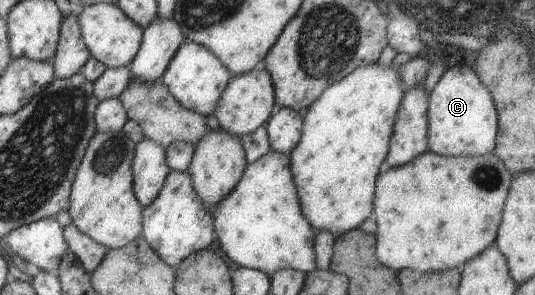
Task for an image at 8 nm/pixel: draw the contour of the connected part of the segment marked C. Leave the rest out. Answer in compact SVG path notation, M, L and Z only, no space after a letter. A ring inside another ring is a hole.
M471 61L448 67L429 93L427 147L442 156L476 156L493 151L498 121L489 90L479 81Z

